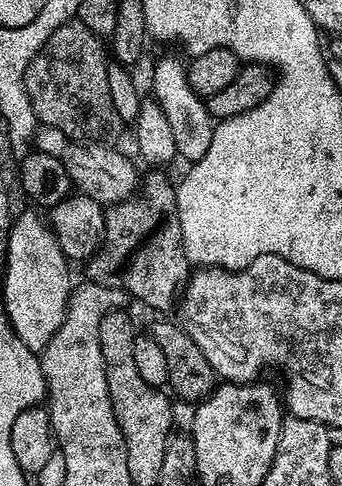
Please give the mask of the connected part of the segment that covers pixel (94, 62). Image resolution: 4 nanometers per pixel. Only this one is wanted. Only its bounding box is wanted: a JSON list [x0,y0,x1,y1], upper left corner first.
[25,19,124,143]

